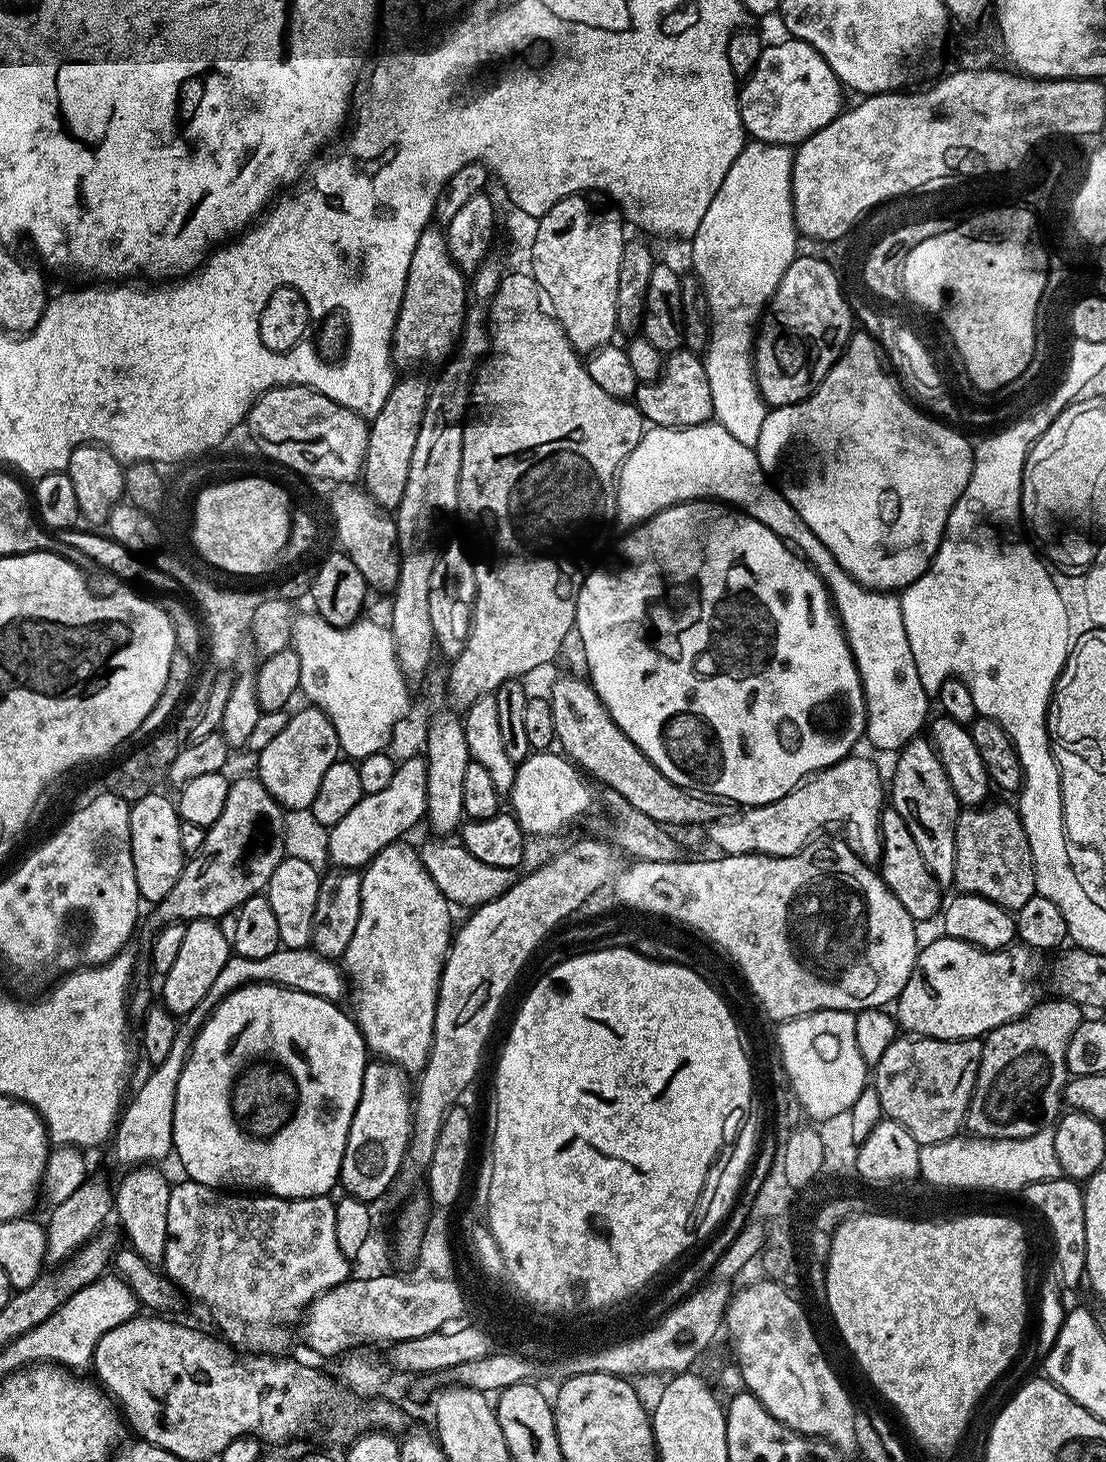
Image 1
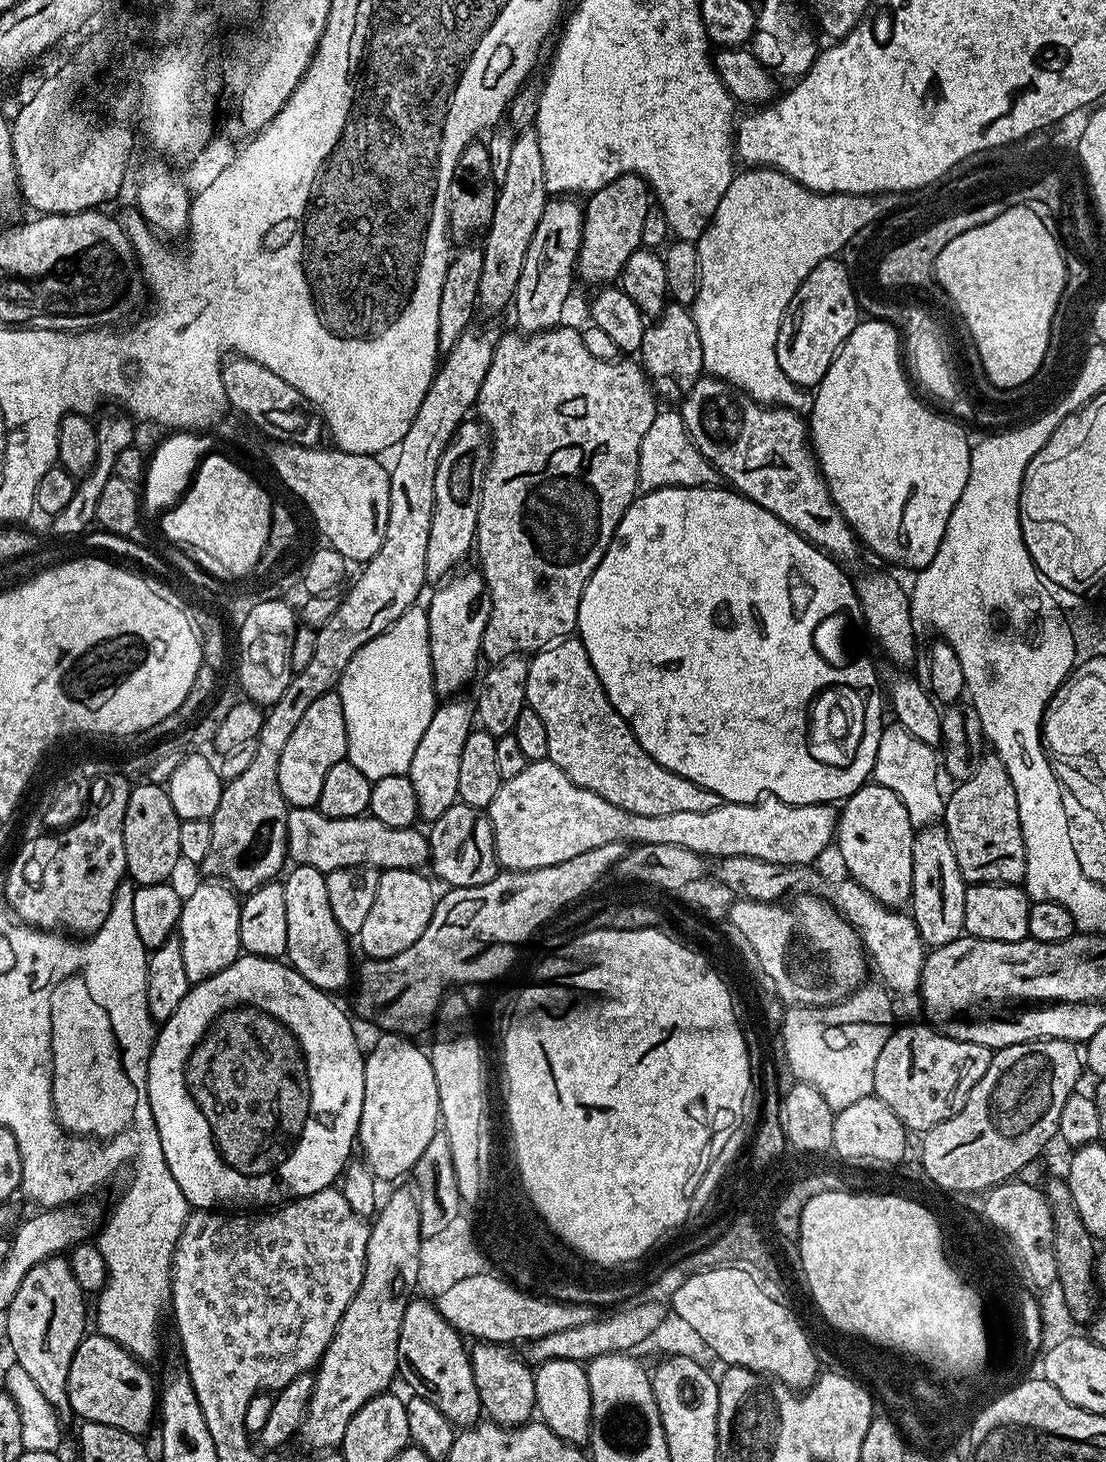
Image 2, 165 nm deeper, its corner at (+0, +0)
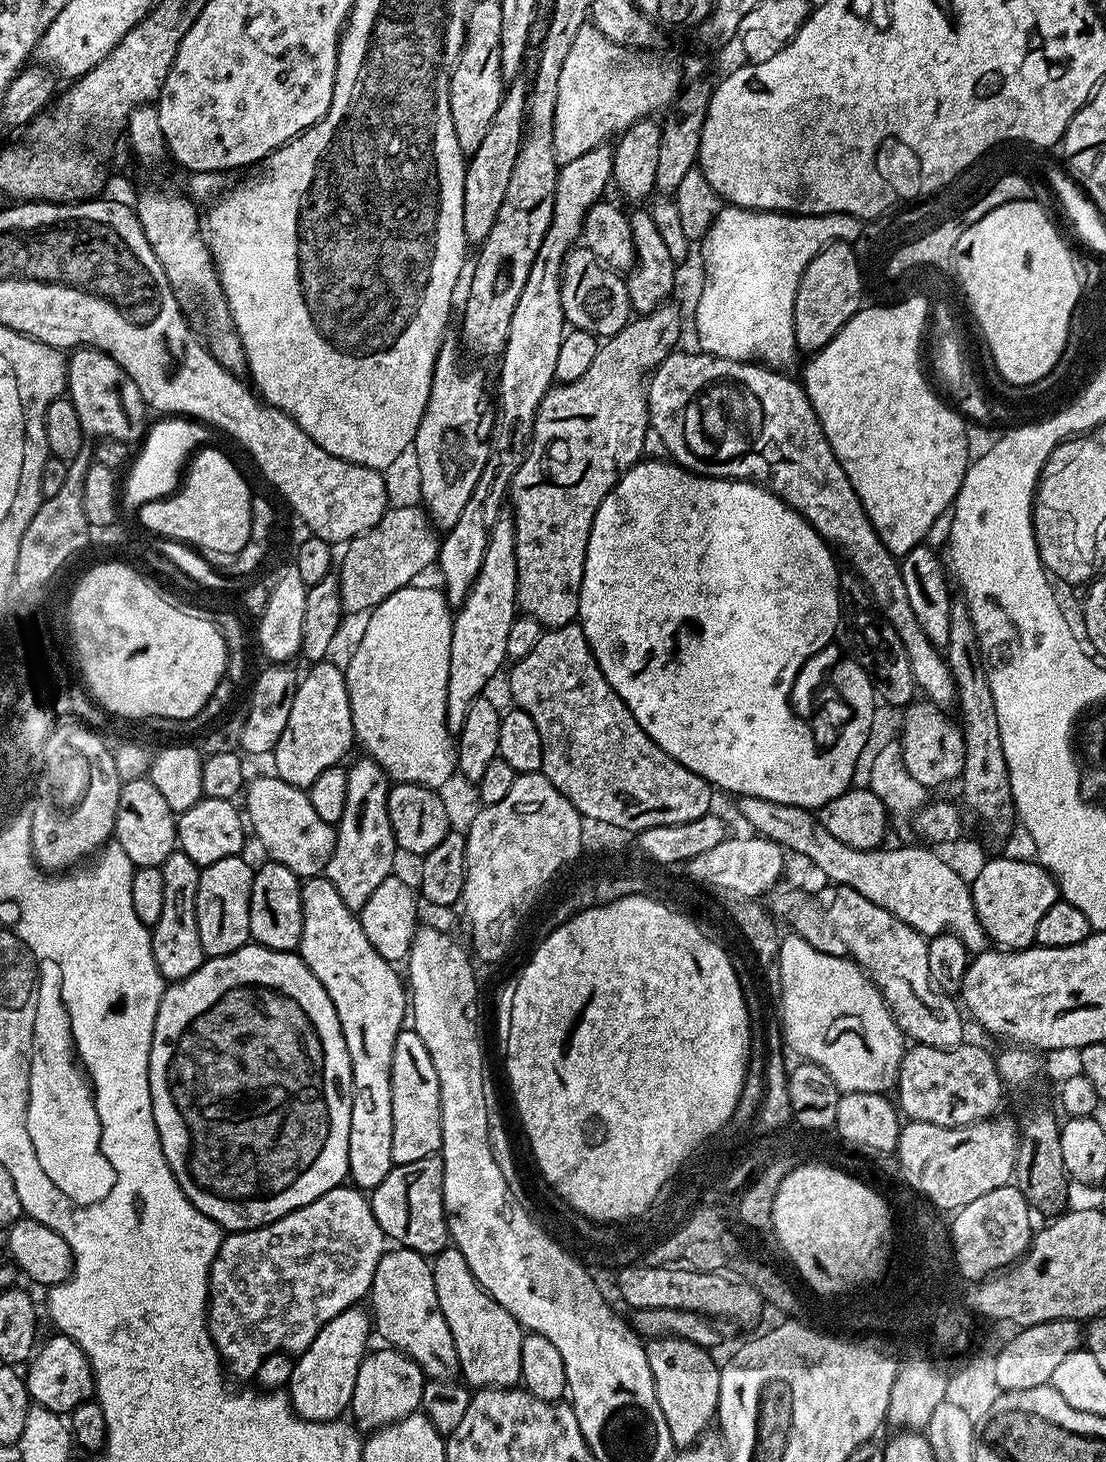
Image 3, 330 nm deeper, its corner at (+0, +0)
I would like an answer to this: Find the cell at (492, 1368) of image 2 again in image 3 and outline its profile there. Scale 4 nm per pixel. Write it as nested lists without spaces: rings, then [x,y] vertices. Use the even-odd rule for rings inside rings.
[[[449,1246],[436,1253],[432,1264],[434,1274],[434,1290],[438,1294],[438,1306],[442,1310],[442,1318],[446,1318],[446,1326],[450,1326],[450,1334],[454,1338],[454,1350],[460,1363],[459,1375],[469,1380],[472,1386],[491,1386],[511,1389],[521,1383],[520,1367],[522,1366],[522,1342],[526,1335],[509,1312],[480,1285],[478,1278],[470,1270],[466,1258],[455,1246]]]

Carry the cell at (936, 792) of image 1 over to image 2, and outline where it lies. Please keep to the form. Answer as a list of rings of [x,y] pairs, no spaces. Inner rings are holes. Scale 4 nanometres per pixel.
[[[937,822],[915,833],[916,841],[912,847],[914,858],[914,874],[912,875],[912,899],[910,901],[910,915],[919,930],[920,939],[927,947],[940,947],[948,945],[964,932],[964,919],[966,918],[966,894],[964,893],[966,881],[964,875],[958,870],[958,858],[954,858],[954,846],[950,842],[948,832],[943,823]]]

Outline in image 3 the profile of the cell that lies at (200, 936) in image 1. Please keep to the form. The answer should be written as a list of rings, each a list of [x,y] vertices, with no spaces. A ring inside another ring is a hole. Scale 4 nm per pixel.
[[[243,855],[230,856],[228,858],[222,858],[220,862],[214,862],[209,865],[208,868],[203,869],[200,874],[200,881],[198,882],[198,938],[202,938],[202,950],[205,957],[211,958],[214,956],[225,956],[230,954],[234,950],[243,948],[245,944],[250,940],[250,890],[252,889],[252,873],[254,871],[253,865],[248,865],[244,861]]]

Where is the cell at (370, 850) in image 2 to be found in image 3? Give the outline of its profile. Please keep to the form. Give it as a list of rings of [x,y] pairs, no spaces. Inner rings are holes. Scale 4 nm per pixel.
[[[275,774],[260,776],[251,784],[252,781],[246,788],[246,820],[251,835],[253,832],[257,842],[264,847],[265,857],[278,861],[286,866],[286,870],[301,878],[321,875],[334,854],[335,827],[318,818],[314,806],[310,806],[310,798],[305,789],[290,786]]]

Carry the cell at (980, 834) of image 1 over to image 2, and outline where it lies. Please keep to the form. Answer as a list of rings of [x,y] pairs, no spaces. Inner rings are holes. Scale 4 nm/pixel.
[[[977,764],[976,771],[973,772],[976,780],[970,777],[972,784],[967,784],[965,780],[959,781],[955,785],[956,789],[949,791],[946,796],[952,804],[944,801],[942,823],[954,846],[958,870],[968,884],[1020,884],[1026,872],[1026,850],[1018,818],[1018,798],[1012,800],[1014,782],[1010,782],[1010,774],[1004,776],[1006,766],[1000,768],[1000,765],[1002,764],[984,764],[984,768],[981,768]]]

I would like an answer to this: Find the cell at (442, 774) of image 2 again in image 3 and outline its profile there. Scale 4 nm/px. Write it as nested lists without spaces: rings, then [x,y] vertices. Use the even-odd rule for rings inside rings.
[[[504,564],[497,568],[484,567],[472,587],[472,593],[464,600],[452,621],[450,678],[446,694],[449,733],[459,734],[462,722],[466,722],[466,710],[470,710],[475,700],[481,699],[483,692],[480,691],[491,682],[492,675],[506,664],[506,637],[509,636],[510,626],[516,621],[517,615],[515,567],[508,565],[507,568]]]

